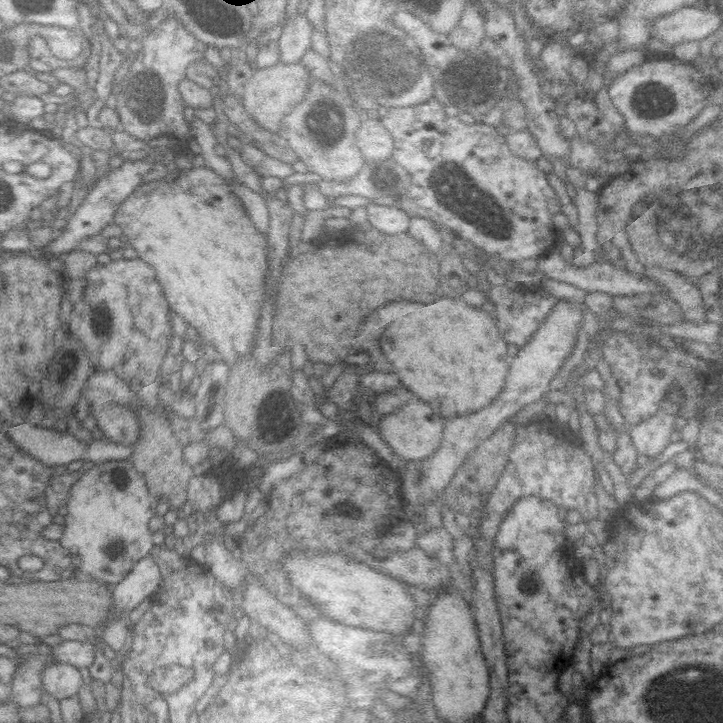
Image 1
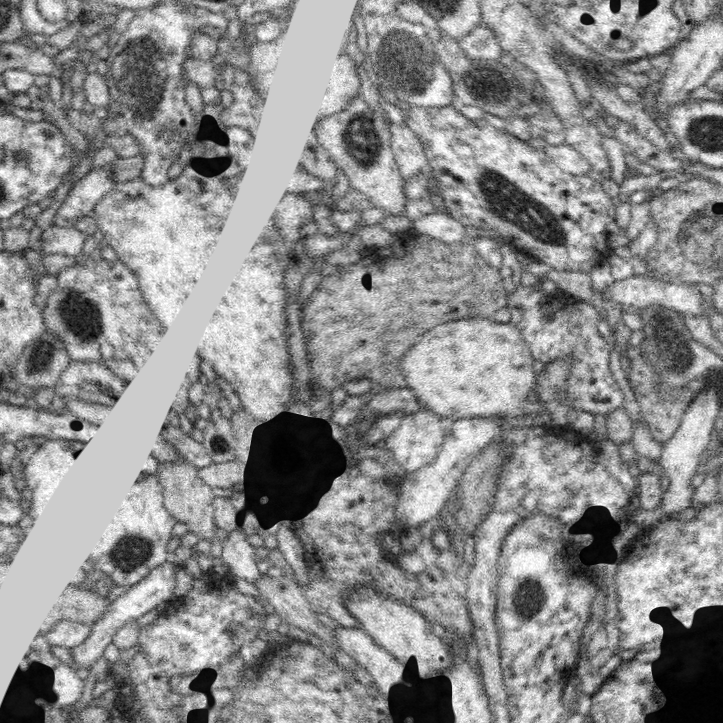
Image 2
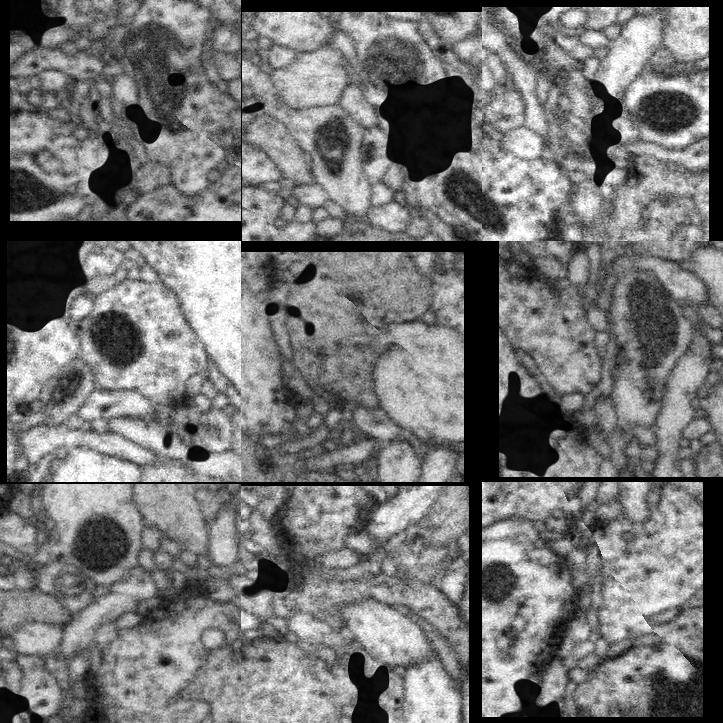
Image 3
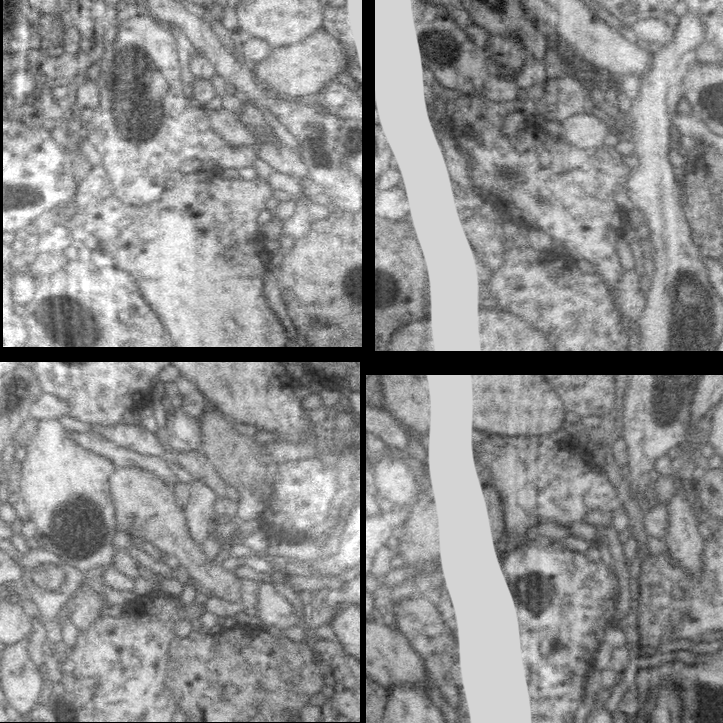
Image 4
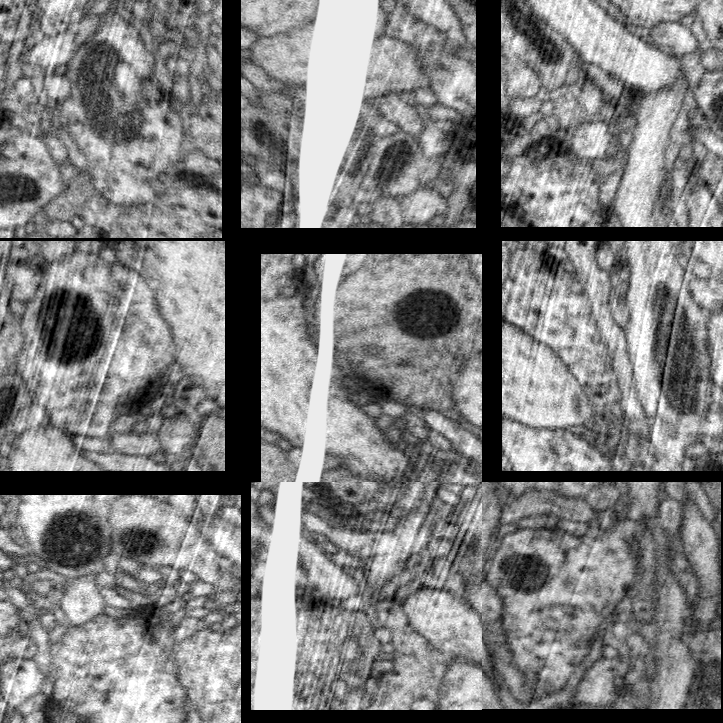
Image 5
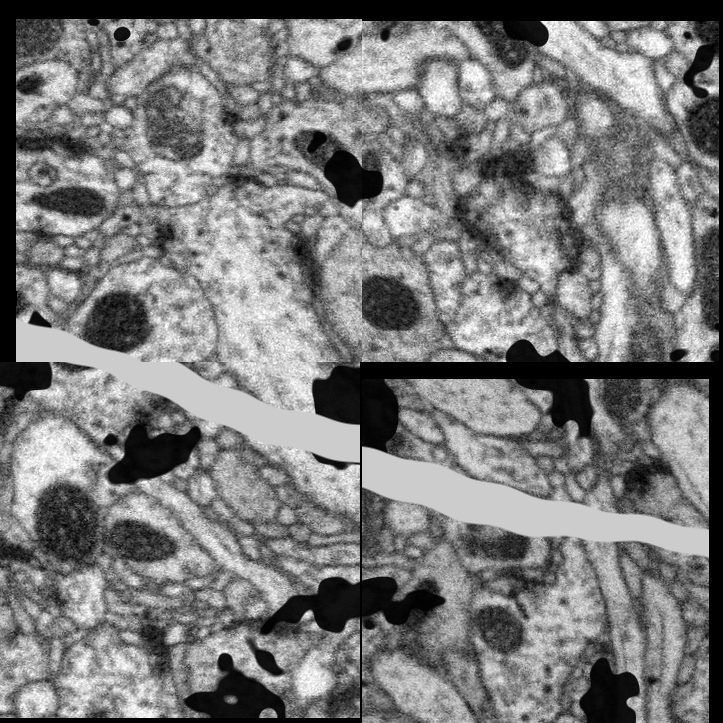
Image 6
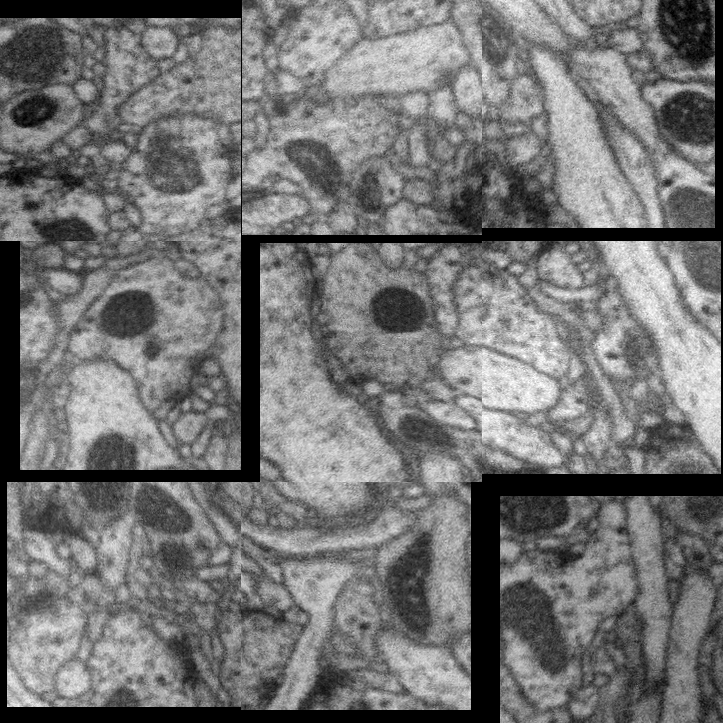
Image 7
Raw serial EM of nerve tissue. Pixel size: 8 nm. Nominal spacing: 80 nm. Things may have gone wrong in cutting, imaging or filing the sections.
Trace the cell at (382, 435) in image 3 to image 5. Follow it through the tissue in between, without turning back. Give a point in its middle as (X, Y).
(469, 444)

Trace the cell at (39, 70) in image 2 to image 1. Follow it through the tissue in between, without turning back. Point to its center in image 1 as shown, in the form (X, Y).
(21, 84)

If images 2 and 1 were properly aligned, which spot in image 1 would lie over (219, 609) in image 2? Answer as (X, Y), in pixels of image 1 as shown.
(193, 603)

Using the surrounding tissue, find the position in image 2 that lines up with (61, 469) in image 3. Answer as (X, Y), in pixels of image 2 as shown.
(35, 454)

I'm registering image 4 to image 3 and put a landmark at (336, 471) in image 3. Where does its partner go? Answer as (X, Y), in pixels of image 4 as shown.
(326, 454)

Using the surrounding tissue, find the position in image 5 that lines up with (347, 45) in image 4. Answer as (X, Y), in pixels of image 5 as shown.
(402, 54)

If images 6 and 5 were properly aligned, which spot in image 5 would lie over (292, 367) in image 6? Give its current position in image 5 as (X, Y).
(300, 404)

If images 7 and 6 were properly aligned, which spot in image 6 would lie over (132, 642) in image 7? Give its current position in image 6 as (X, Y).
(107, 664)

